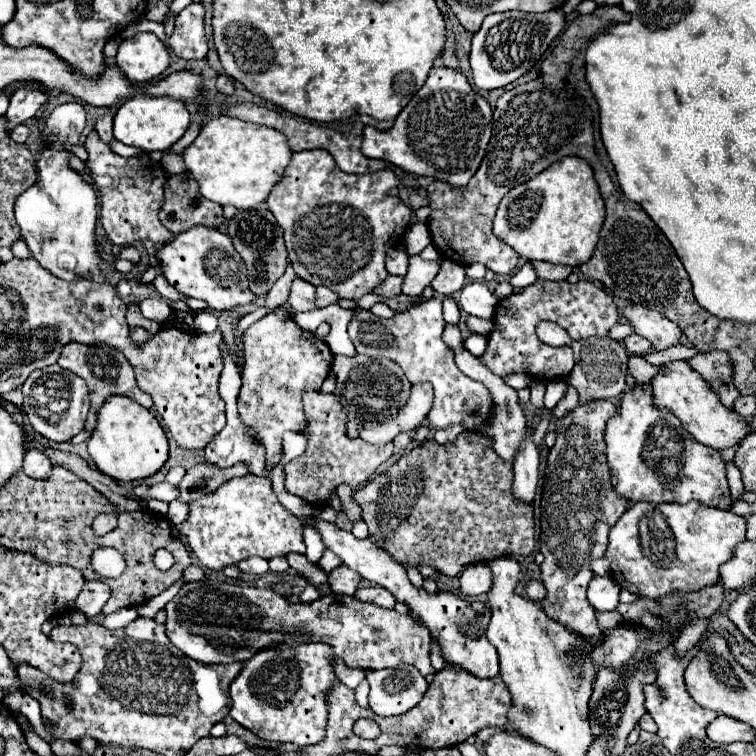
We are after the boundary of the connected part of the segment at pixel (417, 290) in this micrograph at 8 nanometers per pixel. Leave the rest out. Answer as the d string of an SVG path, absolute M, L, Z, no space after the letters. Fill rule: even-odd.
M412 256L412 264L402 282L402 294L420 296L422 290L436 278L440 266L442 266L442 258L430 262L430 260L422 260L420 256Z

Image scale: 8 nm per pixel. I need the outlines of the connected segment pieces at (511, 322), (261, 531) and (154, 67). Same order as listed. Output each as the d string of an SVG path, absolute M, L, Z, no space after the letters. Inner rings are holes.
M536 280L534 284L524 288L524 292L510 294L508 298L498 302L494 330L488 336L488 348L480 362L486 364L496 376L524 372L546 382L566 378L574 366L572 348L570 346L552 348L540 342L536 336L536 324L540 320L560 324L572 340L584 340L590 336L606 336L608 328L612 328L618 322L618 308L612 296L604 292L604 288L588 280L580 280L576 284L570 284L566 280L562 282Z
M246 474L242 478L228 480L214 494L192 502L190 516L178 526L178 530L186 536L190 552L206 570L224 570L226 566L238 564L250 556L270 560L276 556L288 556L290 552L306 552L302 522L298 522L298 518L280 504L268 476Z
M140 32L120 42L116 64L128 82L146 84L168 68L170 50L152 32Z

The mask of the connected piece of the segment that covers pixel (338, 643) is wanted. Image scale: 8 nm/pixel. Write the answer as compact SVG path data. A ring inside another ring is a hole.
M200 580L186 582L164 610L168 614L166 636L170 642L200 664L248 660L248 656L280 644L324 642L336 648L336 654L350 668L380 670L396 668L402 662L416 666L422 676L434 674L428 658L428 628L416 624L410 614L366 604L354 596L328 594L310 604L288 604L278 592L266 588Z

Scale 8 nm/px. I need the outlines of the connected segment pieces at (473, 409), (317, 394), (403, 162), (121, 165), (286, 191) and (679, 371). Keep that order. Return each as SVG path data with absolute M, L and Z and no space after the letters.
M430 298L426 302L418 302L414 308L396 314L390 320L376 320L372 312L360 310L354 320L348 324L350 340L356 346L358 354L366 356L386 356L394 360L406 374L410 382L430 382L434 388L434 406L428 412L428 422L434 428L444 428L452 424L460 424L468 430L480 432L488 426L492 396L488 388L464 372L458 370L454 362L454 352L442 340L444 332L442 318L442 300Z
M304 388L302 392L302 406L306 416L306 428L302 434L306 434L308 444L306 450L290 460L284 466L284 486L290 494L300 496L308 504L328 504L334 490L340 484L348 484L352 490L356 490L362 482L366 482L376 468L386 462L394 454L394 444L374 446L360 438L352 440L346 434L346 410L342 408L340 400L336 400L334 394L324 394L320 390Z
M432 68L424 86L398 114L394 128L380 132L366 126L362 154L384 160L398 170L422 178L434 178L454 188L468 184L476 174L492 136L492 108L474 92L466 76L452 68Z
M94 130L88 134L84 146L88 150L86 166L100 194L100 222L108 240L116 246L126 246L138 240L150 240L154 244L170 242L172 234L162 226L158 218L164 202L164 188L168 182L164 168L148 154L144 154L144 160L132 160L114 154Z
M320 148L292 154L282 182L272 188L266 204L284 230L288 258L296 276L314 286L332 288L342 298L350 300L372 292L372 288L384 282L388 276L384 266L386 250L398 246L412 222L412 210L398 196L386 194L390 188L396 188L396 184L398 178L392 170L376 170L372 174L346 174L336 166L332 154Z
M682 360L678 362L670 362L662 366L662 372L650 382L652 390L654 390L654 404L656 406L664 406L670 412L674 412L684 428L704 446L714 448L714 450L722 450L722 448L732 448L736 444L740 444L750 432L750 424L744 416L736 414L730 408L724 408L724 404L720 404L718 396L708 388L708 384L704 384L704 378L694 372L688 364L684 364Z

